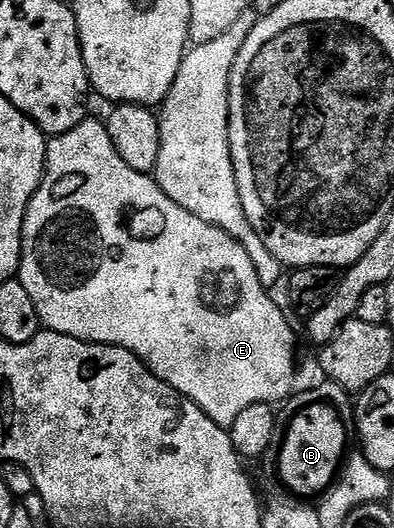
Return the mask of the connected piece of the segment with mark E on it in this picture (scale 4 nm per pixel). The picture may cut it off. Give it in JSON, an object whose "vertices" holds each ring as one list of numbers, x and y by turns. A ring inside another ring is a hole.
{"vertices":[[86,117,77,127,70,129,70,133,48,139,48,166,44,180,34,193,24,218,24,240,18,278,22,285,26,285,26,290,38,308,40,322,47,330,57,331,66,337,81,339,87,343,121,347,134,353,163,383,170,385,185,399,194,401,194,405,198,405,198,409,202,409,202,413,206,413,206,417,210,417,210,421,220,427,230,429,234,420,245,409,250,409,250,405,276,405,293,394,292,382,296,379,296,335,288,324,289,316,285,308,281,304,280,308,268,296,271,295,269,288,264,287,262,281,258,281,258,269,254,269,250,253,246,253,246,249,242,249,242,245,234,237,230,237,230,233,202,221,202,217,194,217,194,213,170,201,170,197,162,193,152,175,143,175,130,169,130,165,126,165,126,161,118,157,114,141,110,141,107,122,100,120,99,123,92,117]]}

